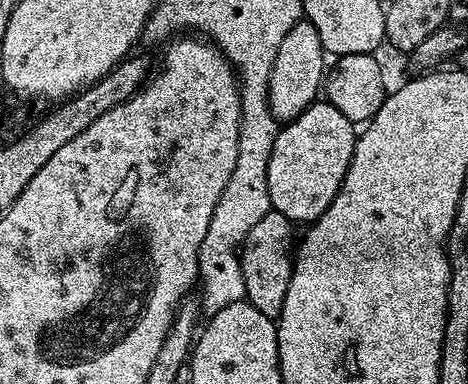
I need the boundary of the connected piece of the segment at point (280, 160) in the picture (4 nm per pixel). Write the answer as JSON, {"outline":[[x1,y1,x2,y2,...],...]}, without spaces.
{"outline":[[317,99,293,121,277,131,275,147,271,147,271,163,267,163,269,203,292,223,316,221,335,199,347,175,359,133,353,122,325,99]]}

